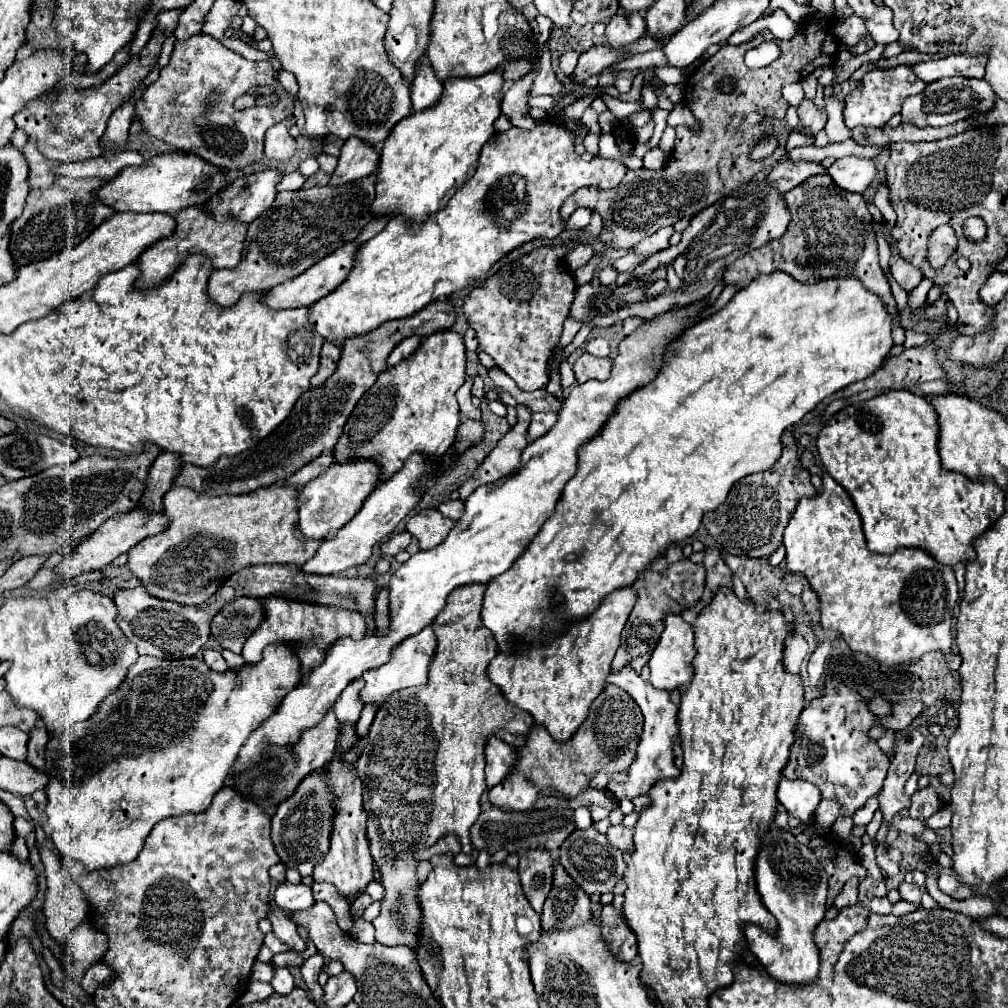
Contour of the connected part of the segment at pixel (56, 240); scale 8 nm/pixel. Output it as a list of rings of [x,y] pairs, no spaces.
[[[58,177],[48,189],[32,189],[22,215],[12,223],[10,233],[10,255],[16,267],[44,261],[58,255],[60,251],[82,243],[102,221],[106,221],[114,211],[94,197],[94,189],[100,179],[70,179]]]

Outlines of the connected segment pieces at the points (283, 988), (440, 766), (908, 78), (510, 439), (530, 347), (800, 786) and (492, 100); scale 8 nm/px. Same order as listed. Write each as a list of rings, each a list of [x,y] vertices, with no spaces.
[[[276,967],[276,973],[270,983],[272,983],[274,991],[280,995],[288,995],[294,989],[294,977],[290,975],[290,971],[286,967]]]
[[[462,585],[462,589],[456,589],[454,593],[450,593],[448,601],[446,601],[446,609],[442,609],[438,613],[438,617],[434,619],[434,631],[436,631],[436,639],[438,639],[438,647],[436,647],[436,653],[432,657],[432,663],[430,663],[430,679],[424,687],[410,687],[410,689],[400,689],[396,693],[392,693],[388,699],[386,699],[386,705],[382,705],[382,709],[376,711],[376,719],[368,731],[368,737],[364,739],[362,743],[362,751],[360,751],[360,757],[356,761],[356,771],[358,771],[358,777],[362,779],[362,799],[364,799],[364,809],[368,813],[368,841],[370,841],[370,853],[374,857],[374,863],[380,871],[380,883],[384,885],[384,899],[382,899],[382,909],[380,909],[380,915],[372,921],[374,929],[376,929],[376,941],[382,943],[382,945],[408,945],[410,949],[416,949],[420,945],[420,923],[422,923],[422,907],[420,907],[420,899],[418,899],[418,891],[420,891],[420,881],[416,879],[416,869],[418,869],[418,859],[416,859],[416,853],[424,847],[430,847],[434,845],[436,841],[448,837],[448,835],[456,835],[460,845],[462,845],[462,853],[470,855],[472,853],[472,843],[470,843],[470,827],[474,825],[474,821],[478,819],[480,815],[480,797],[482,793],[486,791],[486,779],[484,779],[484,765],[486,765],[486,757],[484,757],[484,747],[486,747],[486,741],[490,739],[490,735],[494,735],[496,731],[506,731],[506,733],[512,733],[512,735],[528,735],[528,731],[532,729],[534,721],[532,717],[510,705],[500,689],[488,679],[488,663],[498,655],[498,643],[494,639],[494,633],[490,629],[486,629],[482,625],[482,619],[480,619],[480,609],[482,609],[482,597],[484,597],[484,589],[486,585]]]
[[[900,65],[896,69],[874,69],[870,73],[866,73],[862,77],[864,89],[852,89],[846,95],[846,107],[844,107],[844,123],[854,129],[858,125],[864,127],[882,127],[890,117],[894,117],[896,113],[900,113],[902,101],[910,95],[918,95],[924,91],[926,83],[918,81],[918,77],[914,77],[912,69],[906,65]]]
[[[518,405],[516,411],[518,411],[518,421],[516,421],[514,429],[510,433],[506,433],[506,437],[502,437],[502,441],[498,441],[498,445],[486,455],[482,465],[476,469],[476,473],[470,479],[466,479],[462,483],[462,487],[458,489],[462,501],[466,501],[470,497],[470,493],[476,491],[480,485],[488,485],[502,477],[508,477],[518,467],[518,457],[528,443],[526,431],[530,425],[532,411],[524,405]]]
[[[570,239],[552,247],[538,247],[528,255],[500,267],[464,299],[464,317],[476,331],[480,347],[508,373],[522,391],[548,385],[548,357],[558,345],[562,323],[574,301],[576,281],[566,265],[566,255],[578,245]]]
[[[782,777],[778,785],[778,801],[784,805],[788,813],[796,815],[802,823],[810,823],[814,809],[820,801],[820,791],[816,785],[804,779]]]
[[[502,71],[486,73],[472,79],[450,79],[444,83],[442,99],[436,107],[426,111],[414,111],[410,117],[402,119],[394,133],[384,141],[378,175],[376,175],[376,199],[370,205],[370,213],[376,217],[408,217],[414,225],[422,225],[432,213],[446,207],[448,199],[458,187],[462,187],[476,169],[482,145],[494,135],[494,121],[500,115],[500,89],[504,85]]]

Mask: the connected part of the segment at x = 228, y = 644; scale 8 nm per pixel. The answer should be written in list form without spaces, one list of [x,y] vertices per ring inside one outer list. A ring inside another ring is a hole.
[[[240,597],[224,605],[220,613],[212,619],[212,635],[222,645],[222,649],[242,653],[242,645],[260,627],[262,621],[262,601],[254,597]]]

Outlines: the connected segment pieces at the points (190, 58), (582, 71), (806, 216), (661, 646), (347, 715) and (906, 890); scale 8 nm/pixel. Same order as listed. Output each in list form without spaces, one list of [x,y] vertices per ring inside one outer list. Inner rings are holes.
[[[198,33],[198,35],[194,35],[194,37],[186,39],[186,41],[176,41],[170,63],[160,71],[160,77],[136,101],[136,115],[140,117],[142,127],[146,129],[146,133],[162,139],[168,145],[174,145],[180,151],[198,155],[204,161],[208,161],[208,163],[212,163],[212,165],[216,165],[220,169],[226,169],[226,171],[244,169],[248,165],[260,163],[262,157],[264,157],[264,133],[266,133],[266,129],[280,123],[288,115],[292,115],[292,111],[294,111],[294,101],[280,87],[280,83],[276,81],[270,61],[248,61],[242,55],[238,55],[236,51],[224,47],[218,39],[214,39],[210,35],[204,35],[204,33]],[[254,85],[258,85],[258,87],[274,87],[274,93],[278,97],[278,101],[268,107],[268,121],[252,121],[252,117],[248,117],[248,119],[240,117],[240,121],[230,121],[226,117],[226,109],[232,111],[234,101],[238,97],[242,97]],[[216,89],[224,95],[224,101],[218,105],[218,109],[222,109],[222,111],[214,111],[212,115],[216,117],[220,113],[220,117],[216,117],[216,119],[210,117],[210,121],[206,123],[206,121],[202,121],[202,101]]]
[[[596,45],[580,55],[572,77],[568,77],[568,79],[570,79],[570,83],[584,83],[588,77],[600,75],[612,63],[618,63],[618,53],[614,53],[614,49],[610,49],[610,45]]]
[[[828,173],[814,175],[784,195],[788,211],[792,215],[786,233],[780,239],[766,243],[760,249],[736,259],[724,277],[726,285],[746,287],[760,275],[784,271],[800,283],[820,283],[836,277],[858,277],[866,289],[876,293],[886,311],[892,317],[892,339],[896,345],[904,343],[904,329],[900,327],[900,315],[886,281],[886,293],[882,293],[882,267],[878,265],[876,237],[870,229],[872,215],[866,209],[866,201],[860,193],[846,193],[830,181]],[[880,273],[880,275],[878,275]]]
[[[668,615],[664,631],[650,659],[650,683],[656,689],[672,691],[686,687],[692,679],[694,629],[682,615]]]
[[[358,677],[338,697],[338,703],[334,705],[334,713],[342,725],[352,725],[358,721],[360,711],[362,711],[362,703],[358,701],[358,693],[362,687],[364,687],[364,679]]]
[[[904,881],[904,883],[900,883],[898,891],[900,891],[900,895],[902,895],[904,901],[910,901],[910,903],[914,903],[914,905],[920,905],[920,895],[922,895],[922,893],[920,893],[920,889],[918,889],[914,883]]]

